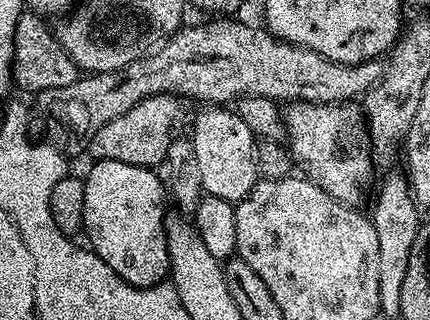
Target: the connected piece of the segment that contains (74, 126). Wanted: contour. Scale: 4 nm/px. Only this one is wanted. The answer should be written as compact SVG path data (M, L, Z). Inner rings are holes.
M232 17L213 19L216 20L205 27L181 26L152 54L122 69L97 75L88 73L76 79L74 85L62 85L62 89L47 92L49 105L60 107L57 121L88 141L106 121L122 117L126 109L134 109L138 101L151 95L171 93L185 100L201 99L204 105L228 105L245 95L264 96L278 103L339 105L366 95L380 82L384 72L381 60L332 63L312 50L282 42L263 28L235 23Z

